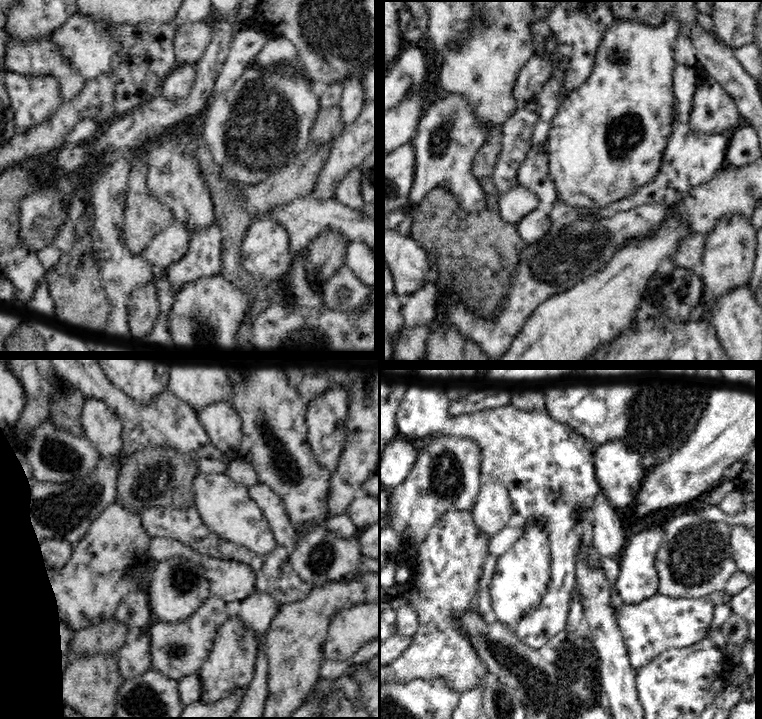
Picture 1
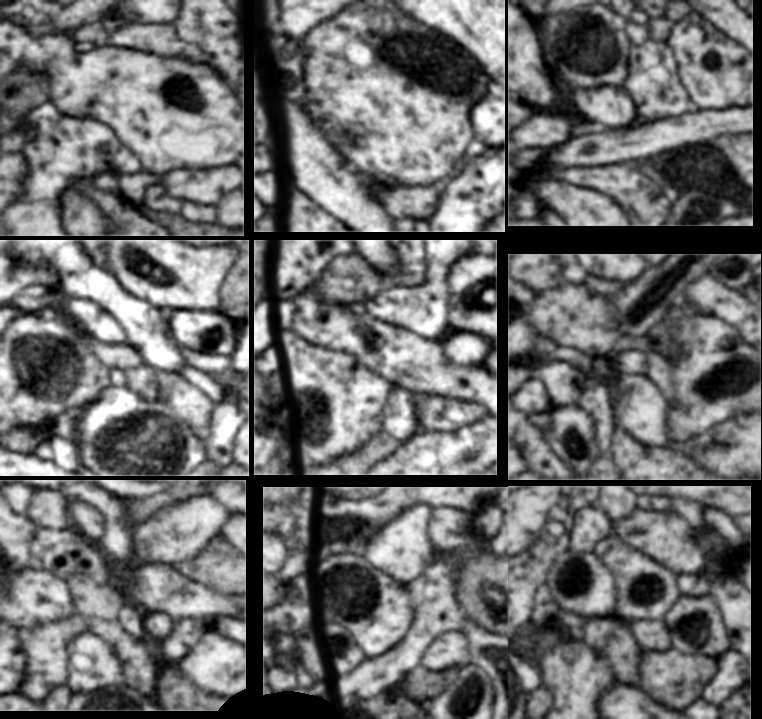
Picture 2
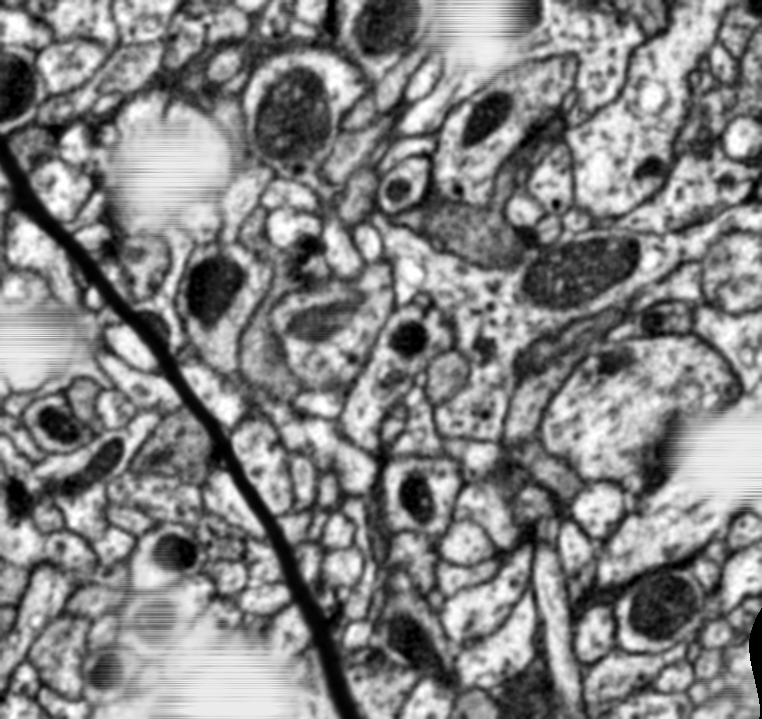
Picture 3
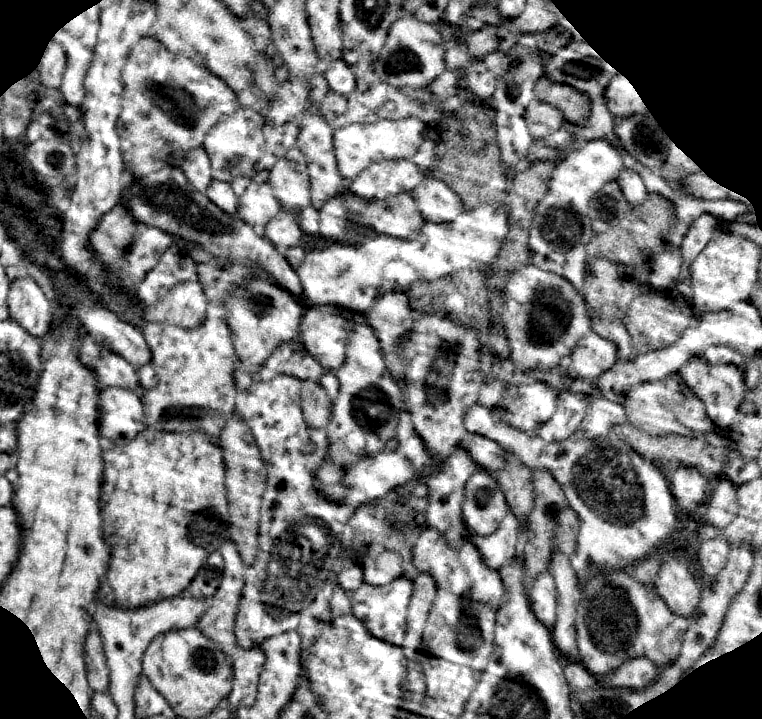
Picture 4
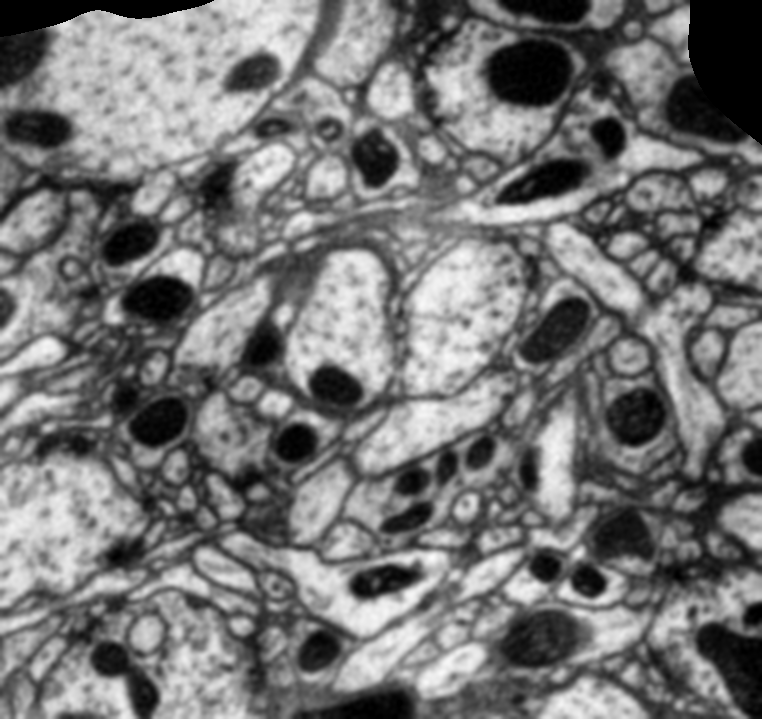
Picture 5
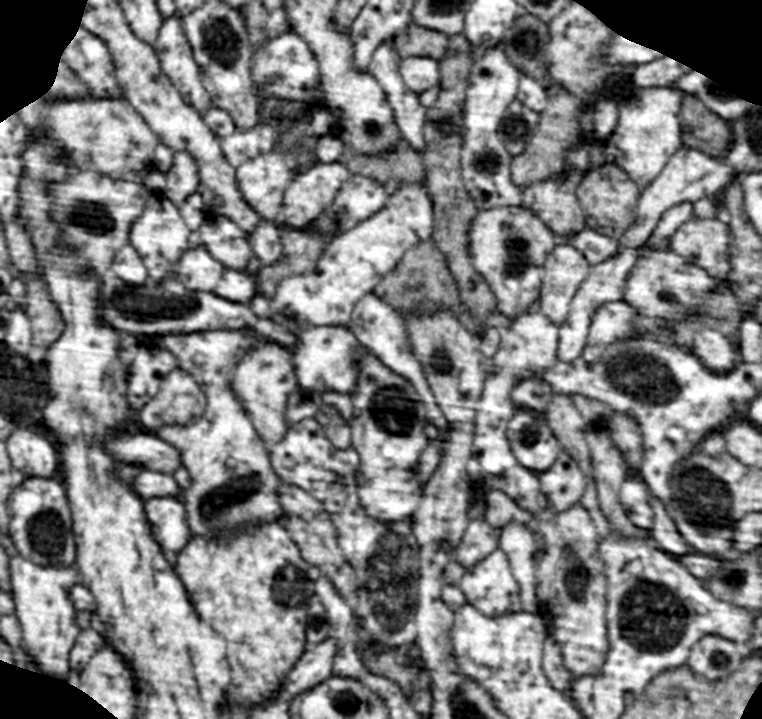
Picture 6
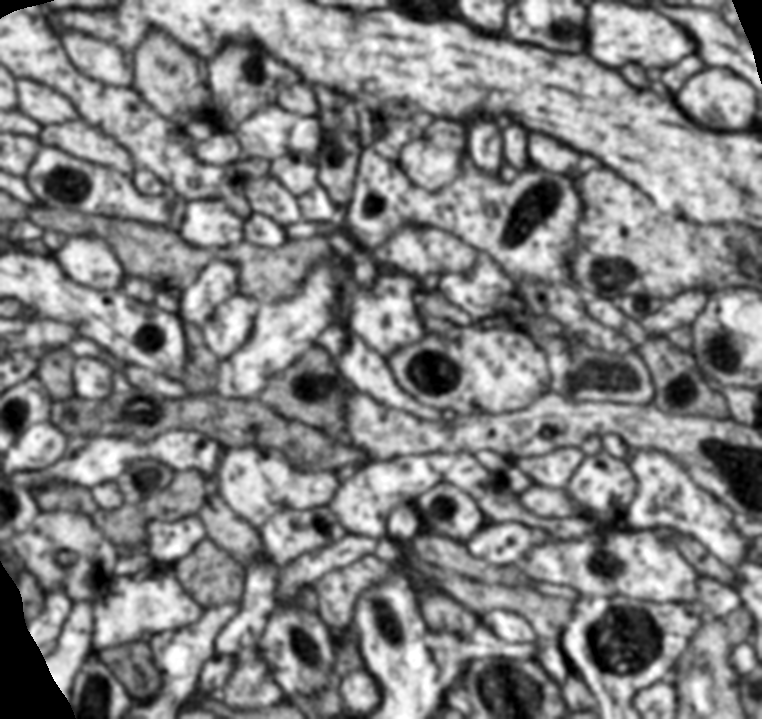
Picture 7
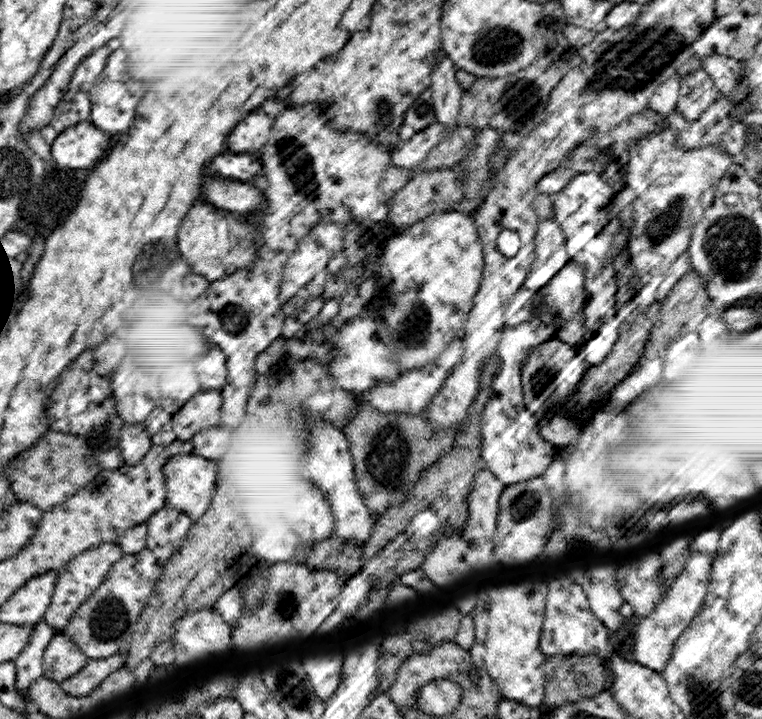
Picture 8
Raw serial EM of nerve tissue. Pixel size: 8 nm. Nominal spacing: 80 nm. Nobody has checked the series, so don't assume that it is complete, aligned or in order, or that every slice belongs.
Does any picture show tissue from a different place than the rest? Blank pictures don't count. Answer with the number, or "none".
5

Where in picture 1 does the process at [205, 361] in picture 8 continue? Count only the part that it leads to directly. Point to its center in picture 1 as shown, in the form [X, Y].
[365, 512]

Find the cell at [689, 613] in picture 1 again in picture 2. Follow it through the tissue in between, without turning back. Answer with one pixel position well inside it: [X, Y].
[654, 83]

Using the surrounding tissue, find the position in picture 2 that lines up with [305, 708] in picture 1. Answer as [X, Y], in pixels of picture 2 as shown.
[726, 473]

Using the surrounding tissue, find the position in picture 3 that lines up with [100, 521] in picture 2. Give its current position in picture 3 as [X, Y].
[213, 78]

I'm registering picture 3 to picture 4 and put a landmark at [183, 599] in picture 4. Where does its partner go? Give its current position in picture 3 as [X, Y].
[686, 325]

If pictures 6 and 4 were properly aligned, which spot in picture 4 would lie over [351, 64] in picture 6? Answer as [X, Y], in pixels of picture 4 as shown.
[481, 79]

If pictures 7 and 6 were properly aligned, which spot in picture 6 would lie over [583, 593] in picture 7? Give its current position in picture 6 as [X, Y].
[605, 573]

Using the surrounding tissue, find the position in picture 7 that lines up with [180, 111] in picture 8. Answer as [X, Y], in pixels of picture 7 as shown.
[545, 79]

